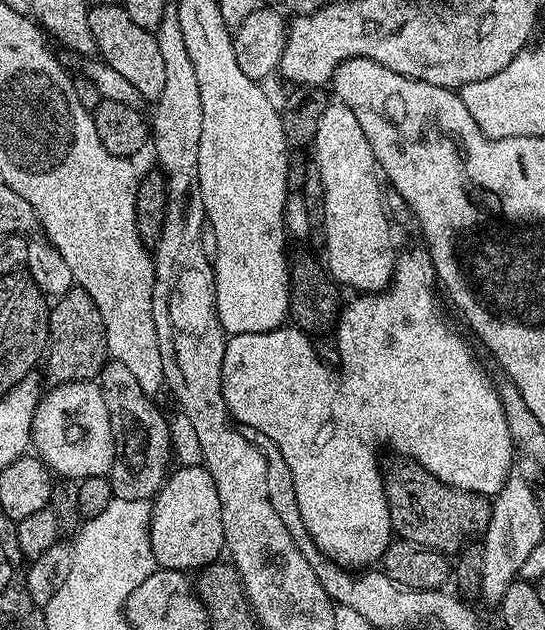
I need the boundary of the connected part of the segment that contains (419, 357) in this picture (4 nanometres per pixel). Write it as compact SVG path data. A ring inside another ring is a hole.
M427 248L408 249L405 253L403 250L396 258L396 274L392 276L392 283L388 288L380 290L379 293L353 296L353 301L349 305L347 302L341 308L339 318L334 326L335 333L337 332L337 343L344 345L344 350L340 353L341 373L332 374L320 362L315 347L308 342L311 341L309 334L296 327L291 327L292 329L281 327L265 333L231 335L227 338L228 346L222 359L222 395L226 399L229 414L241 426L249 425L249 427L244 427L249 430L257 429L258 432L265 433L280 448L278 457L286 461L286 466L290 469L290 475L293 476L298 508L302 513L303 522L306 523L306 531L310 531L314 543L331 561L337 561L339 565L353 571L375 566L372 564L375 561L377 564L383 558L386 547L394 540L388 500L384 494L384 473L382 472L382 465L380 469L380 461L376 458L376 449L372 445L388 444L396 452L396 455L401 458L411 459L426 471L433 473L434 476L451 479L458 483L460 488L469 489L472 493L485 495L500 493L513 472L514 446L510 439L510 427L506 423L506 411L502 411L497 386L494 381L492 385L491 379L480 370L479 363L472 358L472 353L468 350L467 343L460 338L459 331L450 322L444 321L443 315L440 314L440 305L436 302L436 293L432 290L434 287L437 288L437 285L436 268Z

